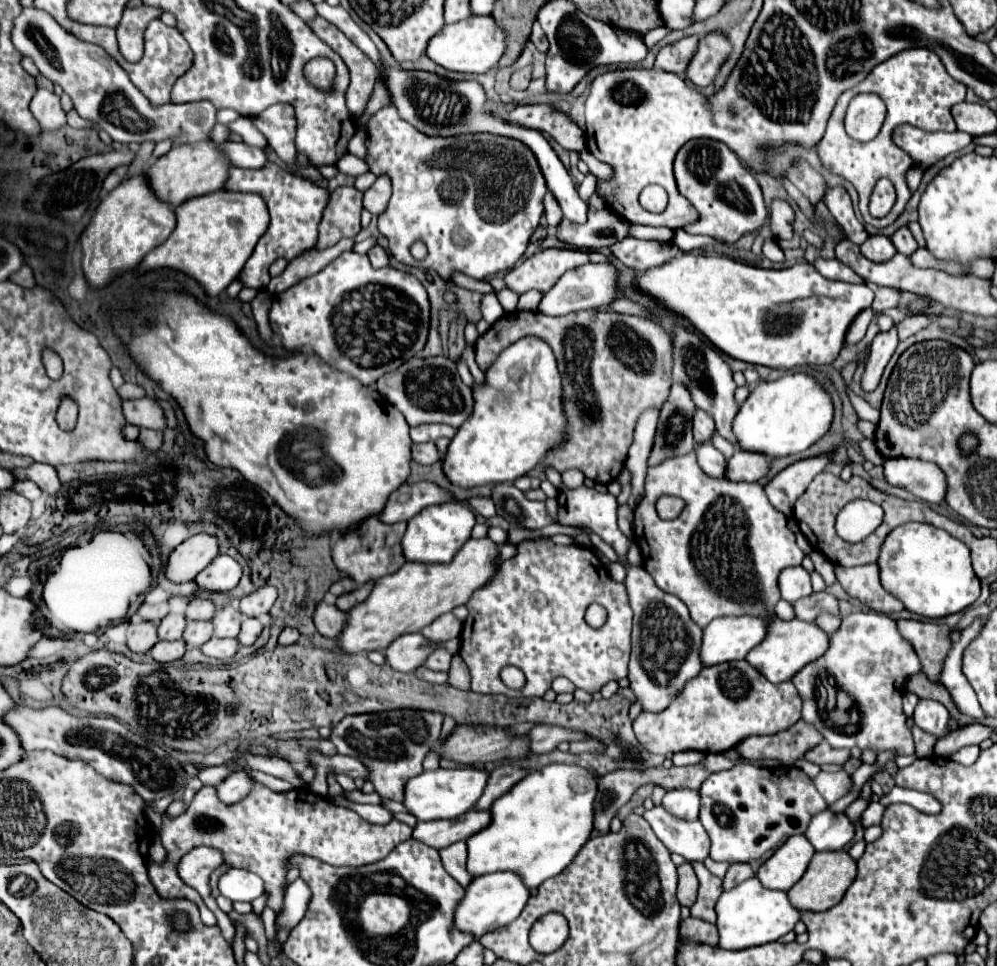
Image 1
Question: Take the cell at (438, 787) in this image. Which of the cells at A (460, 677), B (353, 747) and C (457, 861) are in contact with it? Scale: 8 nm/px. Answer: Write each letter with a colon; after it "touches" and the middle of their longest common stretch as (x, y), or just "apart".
A: apart
B: touches (407, 781)
C: apart

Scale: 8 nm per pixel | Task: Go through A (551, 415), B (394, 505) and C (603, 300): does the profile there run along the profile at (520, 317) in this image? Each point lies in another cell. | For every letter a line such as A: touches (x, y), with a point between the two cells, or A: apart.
A: touches (560, 377)
B: apart
C: touches (572, 312)

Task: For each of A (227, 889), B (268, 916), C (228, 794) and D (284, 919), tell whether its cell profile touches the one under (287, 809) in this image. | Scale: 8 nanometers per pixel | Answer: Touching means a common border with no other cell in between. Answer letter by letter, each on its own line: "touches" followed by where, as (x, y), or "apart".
A: touches (254, 873)
B: touches (271, 908)
C: touches (234, 802)
D: touches (282, 901)

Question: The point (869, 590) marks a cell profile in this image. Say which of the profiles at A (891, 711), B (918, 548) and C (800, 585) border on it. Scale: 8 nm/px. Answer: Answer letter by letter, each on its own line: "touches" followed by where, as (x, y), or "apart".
A: touches (882, 612)
B: touches (888, 590)
C: apart

